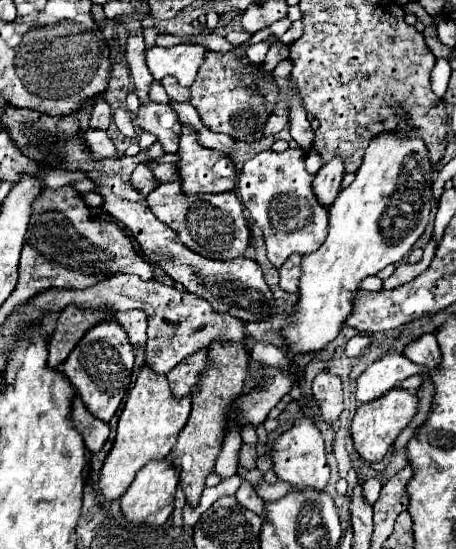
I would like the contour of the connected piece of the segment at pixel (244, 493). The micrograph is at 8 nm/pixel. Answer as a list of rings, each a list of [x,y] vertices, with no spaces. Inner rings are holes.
[[[243,481],[241,483],[241,487],[237,491],[237,499],[239,499],[239,503],[243,507],[251,509],[253,513],[257,513],[257,515],[263,513],[263,499],[253,491],[253,485],[249,481]]]

